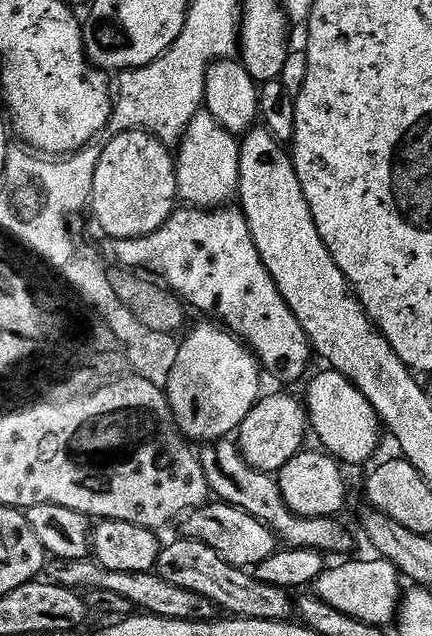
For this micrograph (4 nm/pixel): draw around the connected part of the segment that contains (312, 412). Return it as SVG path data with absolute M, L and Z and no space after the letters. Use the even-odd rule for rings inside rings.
M323 368L307 386L305 409L310 429L319 437L318 445L332 458L350 467L359 466L374 456L379 446L379 430L381 434L379 413L341 372Z

